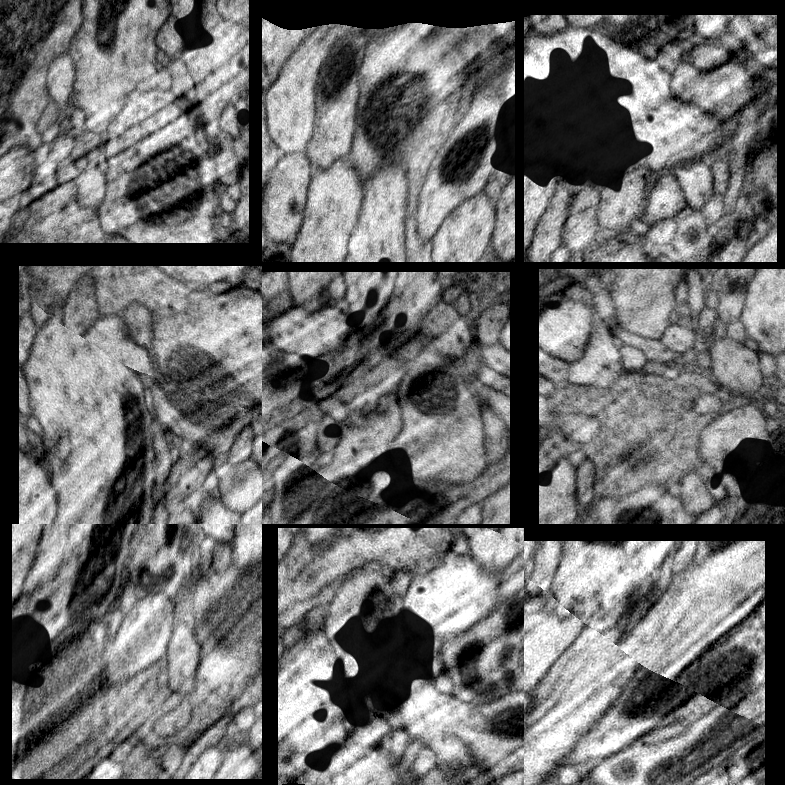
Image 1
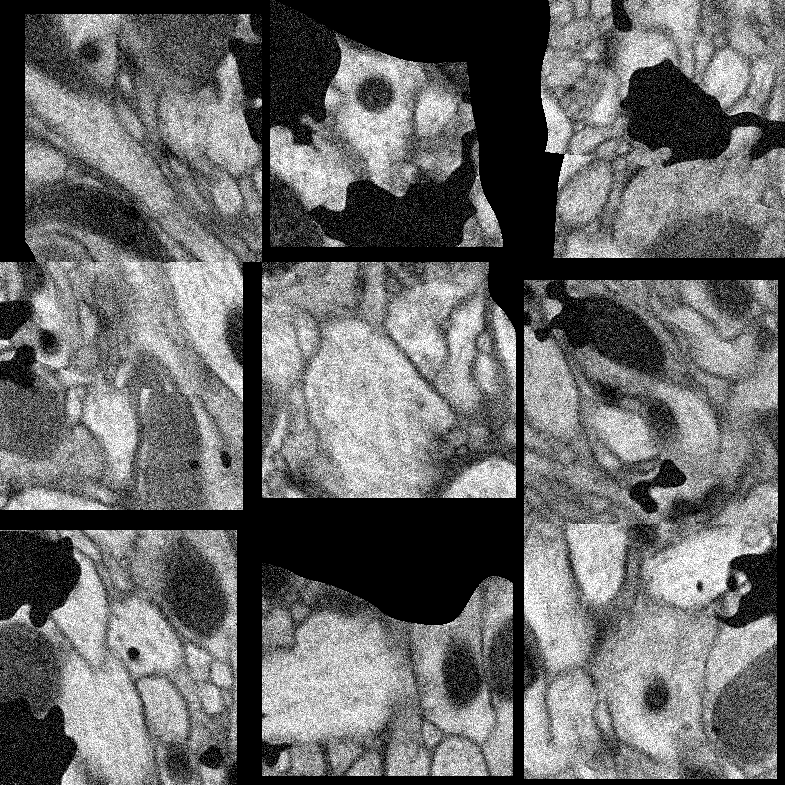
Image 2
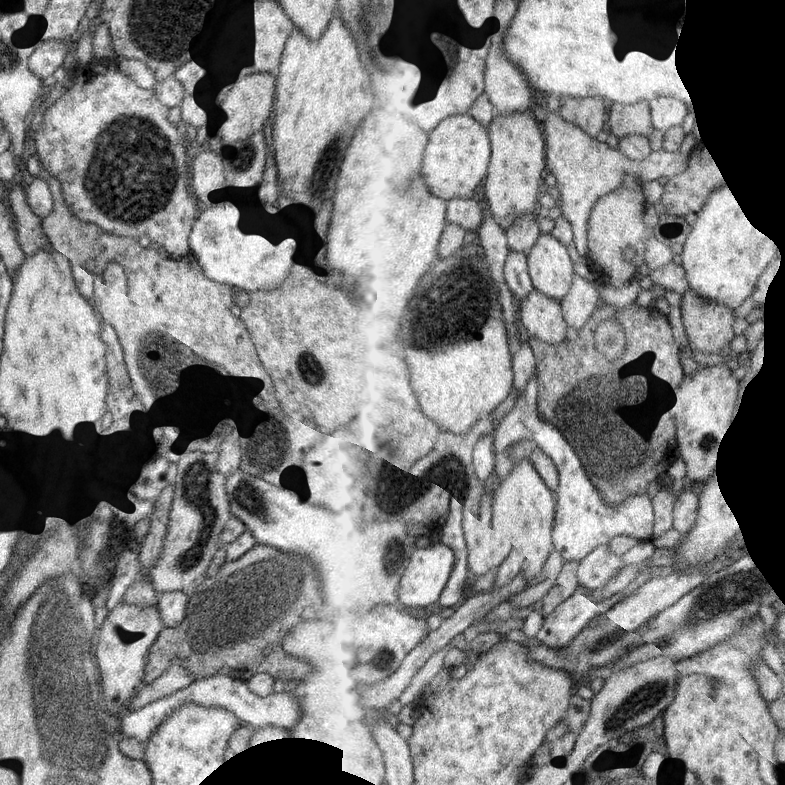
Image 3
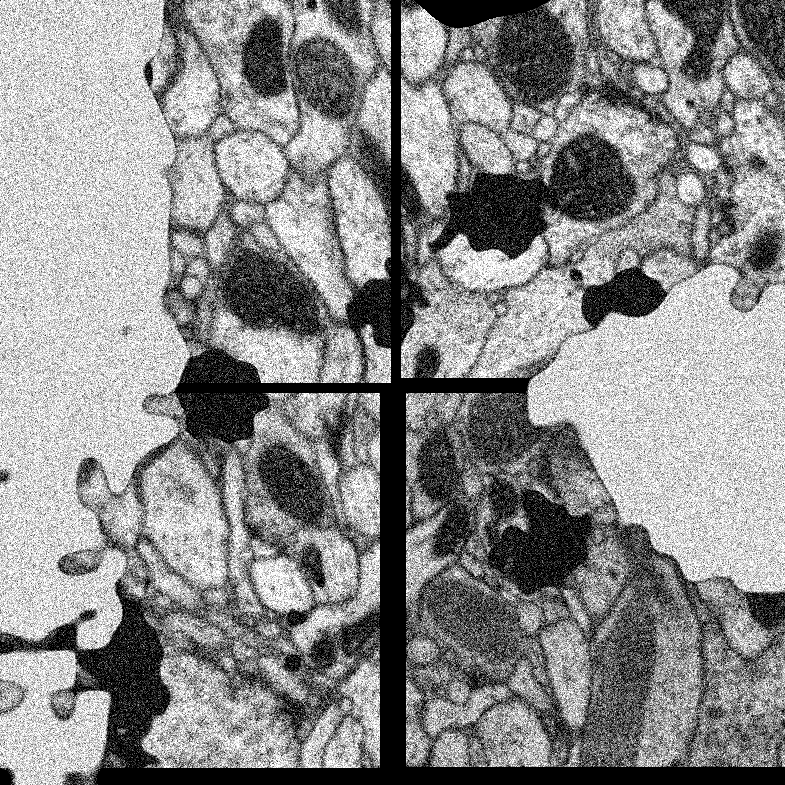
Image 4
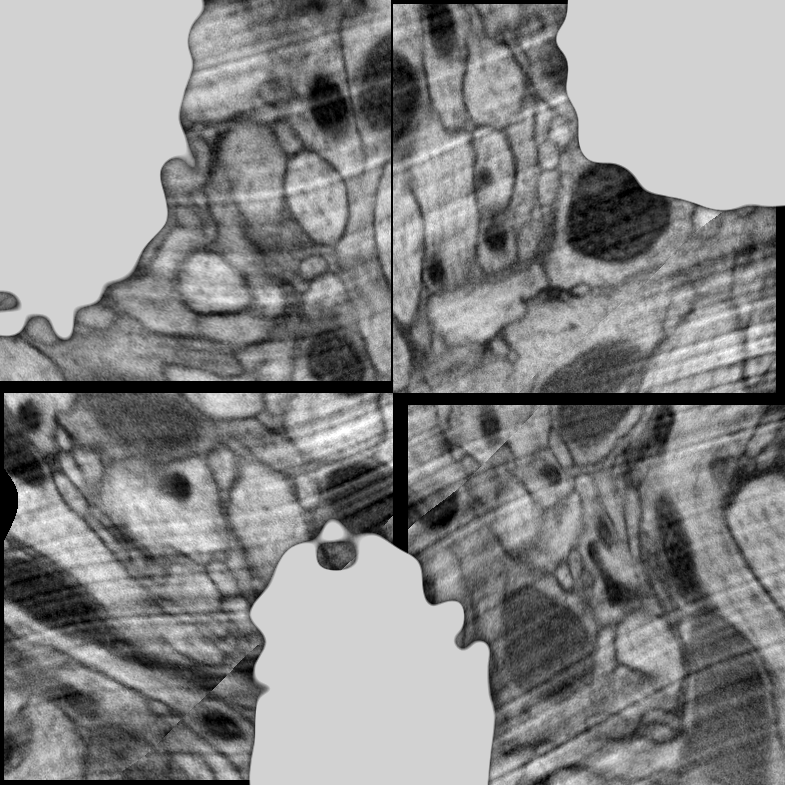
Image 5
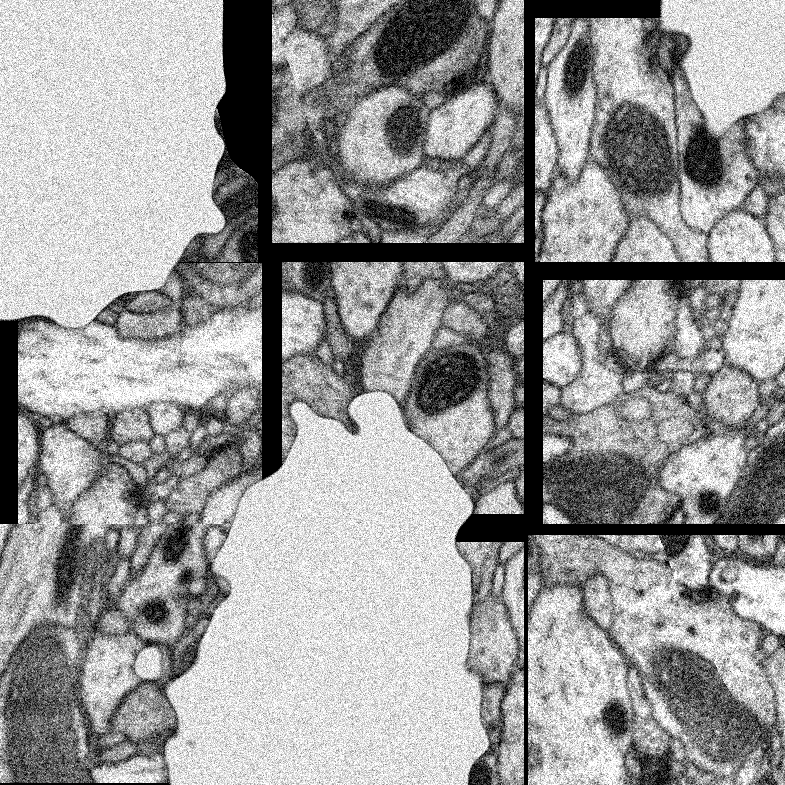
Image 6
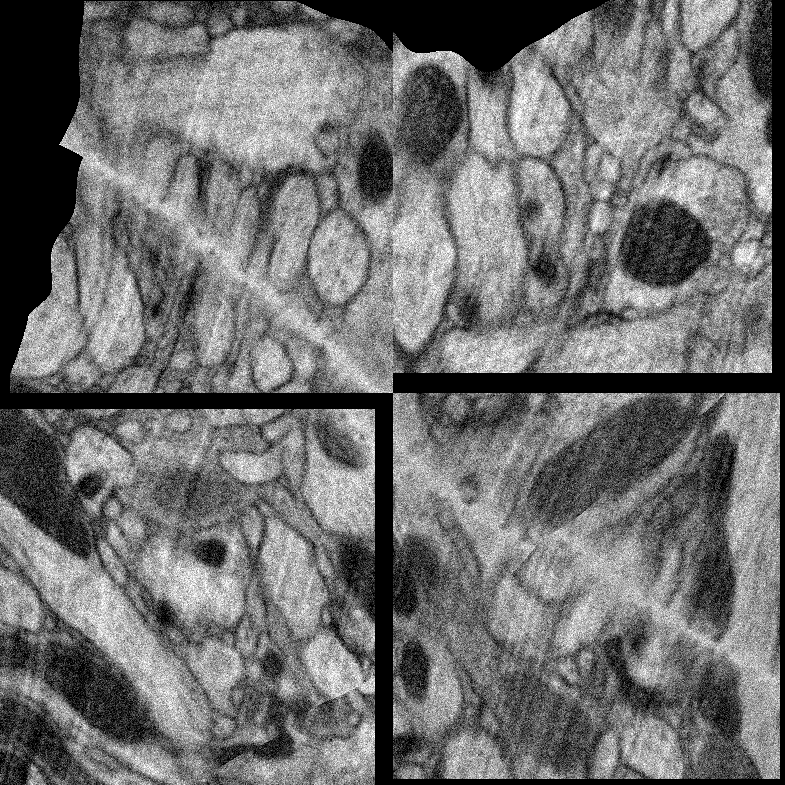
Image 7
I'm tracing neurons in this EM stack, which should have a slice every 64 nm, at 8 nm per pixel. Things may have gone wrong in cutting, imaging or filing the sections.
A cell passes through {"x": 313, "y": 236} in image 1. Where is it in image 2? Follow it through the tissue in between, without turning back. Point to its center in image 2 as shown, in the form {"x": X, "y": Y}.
{"x": 101, "y": 720}

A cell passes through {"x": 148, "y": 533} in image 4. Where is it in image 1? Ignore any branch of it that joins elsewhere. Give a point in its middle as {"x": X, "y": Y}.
{"x": 544, "y": 518}

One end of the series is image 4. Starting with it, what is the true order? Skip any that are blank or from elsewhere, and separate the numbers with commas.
4, 3, 2, 6, 5, 7, 1

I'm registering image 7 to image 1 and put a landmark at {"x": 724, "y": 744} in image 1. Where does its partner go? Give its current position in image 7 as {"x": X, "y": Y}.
{"x": 52, "y": 763}

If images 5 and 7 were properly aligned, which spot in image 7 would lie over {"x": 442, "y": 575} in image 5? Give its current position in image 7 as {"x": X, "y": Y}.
{"x": 431, "y": 640}

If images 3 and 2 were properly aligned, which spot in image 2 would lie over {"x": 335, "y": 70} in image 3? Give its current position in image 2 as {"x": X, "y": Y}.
{"x": 82, "y": 695}

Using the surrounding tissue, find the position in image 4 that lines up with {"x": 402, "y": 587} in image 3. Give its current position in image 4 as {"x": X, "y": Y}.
{"x": 305, "y": 595}

